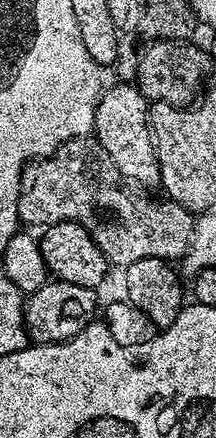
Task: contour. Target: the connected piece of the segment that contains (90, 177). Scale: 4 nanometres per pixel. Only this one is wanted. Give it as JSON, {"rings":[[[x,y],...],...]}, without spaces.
{"rings":[[[93,136],[67,140],[55,153],[26,165],[21,171],[17,216],[24,225],[26,222],[40,228],[56,222],[80,223],[89,230],[107,261],[118,268],[148,258],[184,259],[194,220],[190,210],[177,202],[156,202],[148,193],[134,189],[115,168],[107,148]]]}

